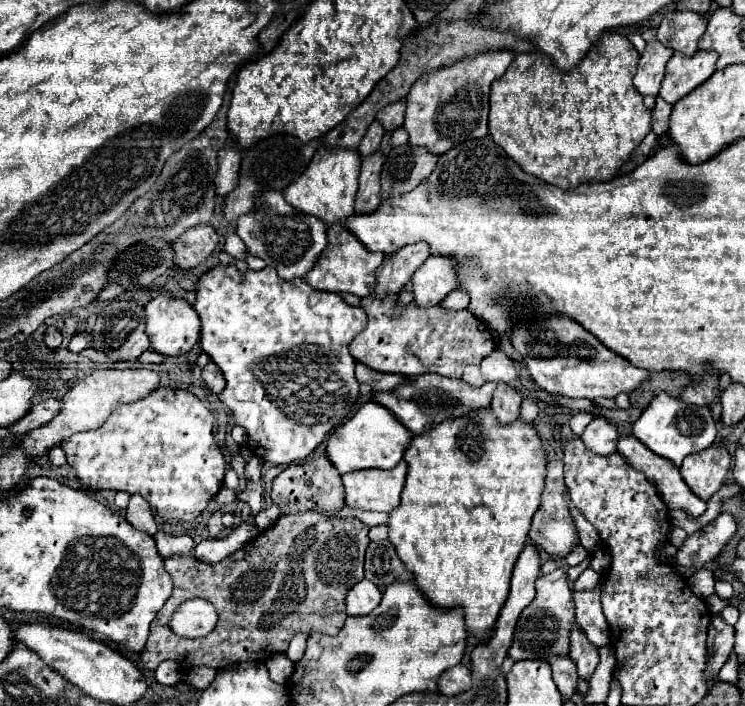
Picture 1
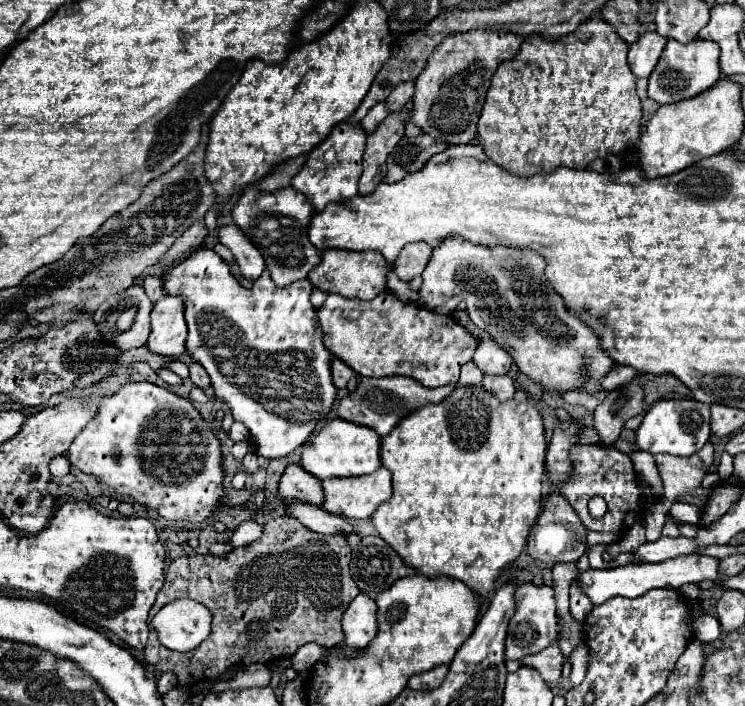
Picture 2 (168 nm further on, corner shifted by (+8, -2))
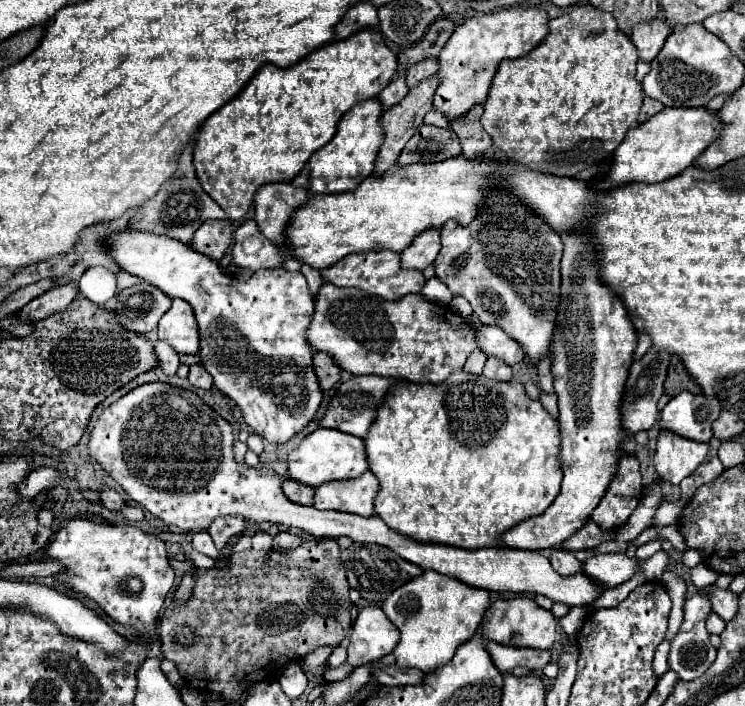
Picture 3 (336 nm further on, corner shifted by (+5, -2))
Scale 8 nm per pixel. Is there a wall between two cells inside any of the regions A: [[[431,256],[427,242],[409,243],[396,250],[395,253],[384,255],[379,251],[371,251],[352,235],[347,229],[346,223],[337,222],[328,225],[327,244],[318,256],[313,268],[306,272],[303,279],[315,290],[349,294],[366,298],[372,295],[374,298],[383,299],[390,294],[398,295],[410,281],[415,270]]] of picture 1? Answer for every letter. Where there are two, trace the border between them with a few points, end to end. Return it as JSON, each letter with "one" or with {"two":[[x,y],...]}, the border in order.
{"A":{"two":[[384,255],[375,271],[375,285],[372,294]]}}

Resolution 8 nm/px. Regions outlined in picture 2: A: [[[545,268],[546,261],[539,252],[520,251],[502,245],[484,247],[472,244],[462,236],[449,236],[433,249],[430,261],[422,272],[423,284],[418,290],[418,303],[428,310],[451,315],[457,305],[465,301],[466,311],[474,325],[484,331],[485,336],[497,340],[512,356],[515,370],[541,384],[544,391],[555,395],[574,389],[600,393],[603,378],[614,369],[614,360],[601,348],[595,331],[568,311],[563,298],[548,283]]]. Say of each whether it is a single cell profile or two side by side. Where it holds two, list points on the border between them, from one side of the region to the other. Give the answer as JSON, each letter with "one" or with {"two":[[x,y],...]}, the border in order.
{"A":"one"}

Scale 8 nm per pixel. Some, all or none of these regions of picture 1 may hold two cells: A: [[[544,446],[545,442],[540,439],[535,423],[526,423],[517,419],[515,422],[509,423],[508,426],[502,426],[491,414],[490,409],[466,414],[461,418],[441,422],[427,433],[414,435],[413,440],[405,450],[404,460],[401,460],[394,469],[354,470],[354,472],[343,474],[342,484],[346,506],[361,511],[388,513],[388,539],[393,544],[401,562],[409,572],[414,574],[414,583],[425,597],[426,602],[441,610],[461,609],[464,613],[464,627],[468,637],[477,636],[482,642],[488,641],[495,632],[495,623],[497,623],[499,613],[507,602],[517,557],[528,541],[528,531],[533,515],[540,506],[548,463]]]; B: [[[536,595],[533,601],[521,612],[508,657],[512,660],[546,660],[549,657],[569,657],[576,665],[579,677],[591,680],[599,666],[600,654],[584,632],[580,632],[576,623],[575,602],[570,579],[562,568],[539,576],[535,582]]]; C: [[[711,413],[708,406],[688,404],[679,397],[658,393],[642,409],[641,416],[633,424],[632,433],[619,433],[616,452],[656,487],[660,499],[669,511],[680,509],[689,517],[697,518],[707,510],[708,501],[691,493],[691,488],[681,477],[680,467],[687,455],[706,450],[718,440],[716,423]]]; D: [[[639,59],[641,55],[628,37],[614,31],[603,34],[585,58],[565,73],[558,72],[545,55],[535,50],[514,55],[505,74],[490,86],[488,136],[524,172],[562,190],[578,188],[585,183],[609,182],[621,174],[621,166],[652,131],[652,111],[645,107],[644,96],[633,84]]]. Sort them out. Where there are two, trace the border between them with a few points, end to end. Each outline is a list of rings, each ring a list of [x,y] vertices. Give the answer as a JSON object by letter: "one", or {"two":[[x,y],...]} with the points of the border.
{"A":{"two":[[404,459],[407,465],[404,486],[400,492],[398,504],[388,513]]},"B":{"two":[[575,622],[570,629],[568,656]]},"C":{"two":[[632,432],[652,452],[666,457],[679,467]]},"D":"one"}

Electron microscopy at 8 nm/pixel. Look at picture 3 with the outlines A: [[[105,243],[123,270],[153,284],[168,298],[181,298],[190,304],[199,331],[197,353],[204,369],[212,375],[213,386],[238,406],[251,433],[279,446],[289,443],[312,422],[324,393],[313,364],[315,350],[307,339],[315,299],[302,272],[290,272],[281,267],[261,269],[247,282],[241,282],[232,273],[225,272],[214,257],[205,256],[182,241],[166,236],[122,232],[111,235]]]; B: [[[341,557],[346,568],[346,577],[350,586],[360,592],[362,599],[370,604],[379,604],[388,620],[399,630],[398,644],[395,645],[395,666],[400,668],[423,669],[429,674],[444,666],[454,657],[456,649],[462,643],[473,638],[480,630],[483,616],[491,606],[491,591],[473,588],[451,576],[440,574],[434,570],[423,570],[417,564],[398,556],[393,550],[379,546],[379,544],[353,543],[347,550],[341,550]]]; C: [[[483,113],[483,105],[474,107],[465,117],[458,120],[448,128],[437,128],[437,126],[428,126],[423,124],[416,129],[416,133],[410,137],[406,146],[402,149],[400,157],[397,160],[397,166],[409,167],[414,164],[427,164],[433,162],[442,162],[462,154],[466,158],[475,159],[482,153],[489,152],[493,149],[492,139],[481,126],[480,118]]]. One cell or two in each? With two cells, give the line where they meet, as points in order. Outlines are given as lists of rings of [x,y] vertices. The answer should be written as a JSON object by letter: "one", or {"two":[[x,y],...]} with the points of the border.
{"A":"one","B":{"two":[[423,570],[419,575],[406,581],[390,593],[381,604]]},"C":{"two":[[453,125],[454,132],[460,141],[462,153]]}}

